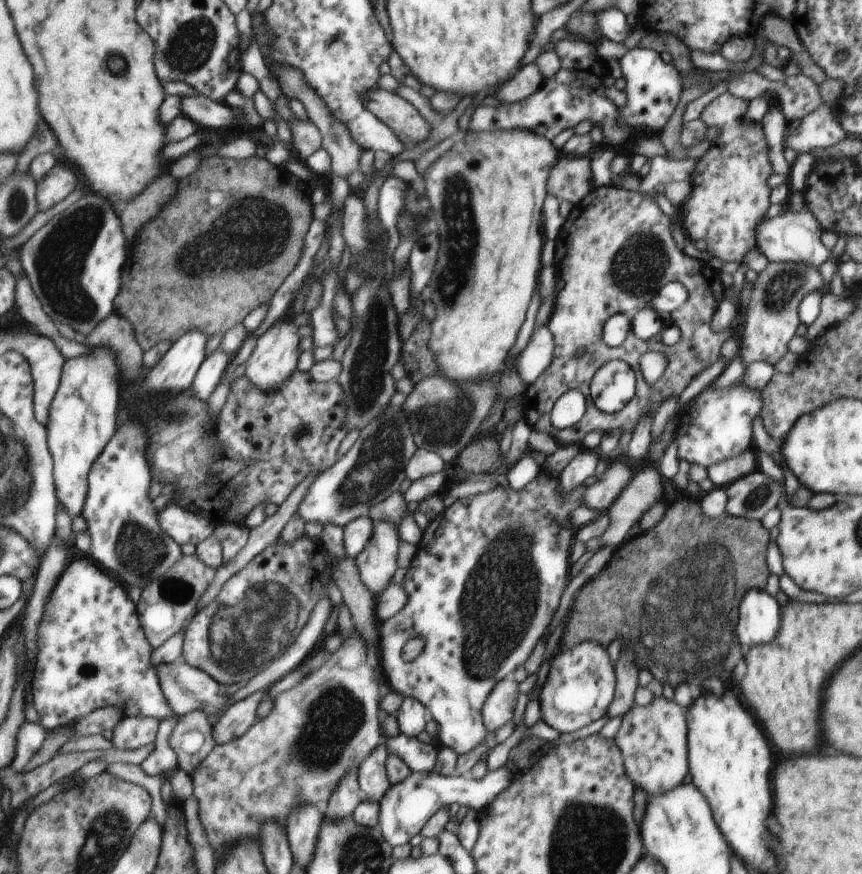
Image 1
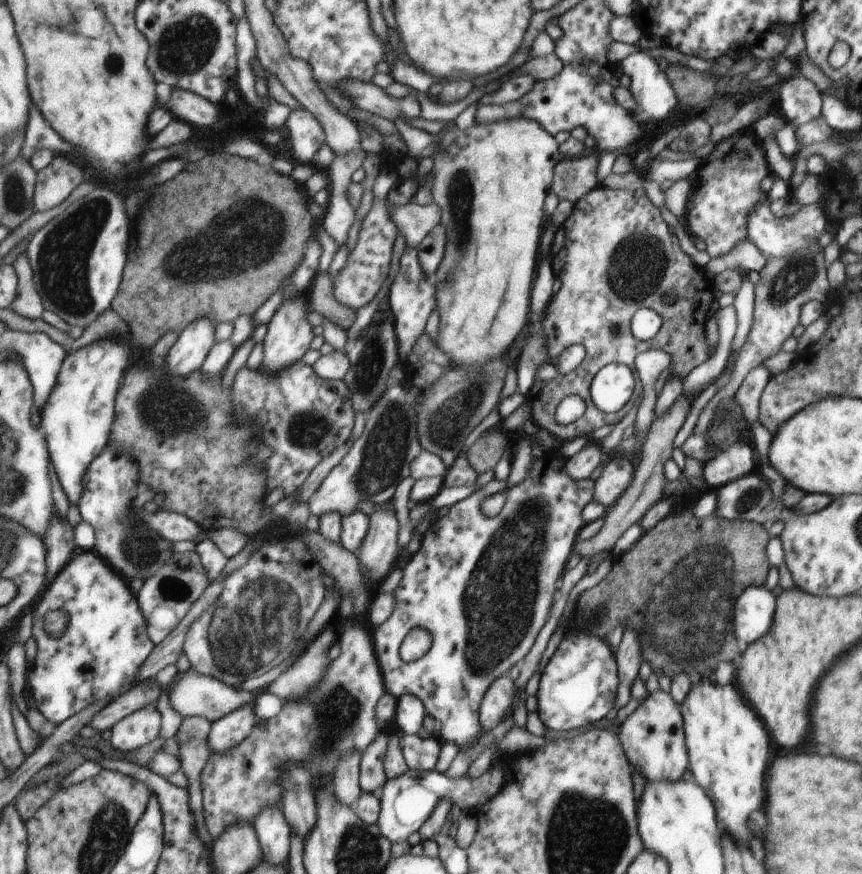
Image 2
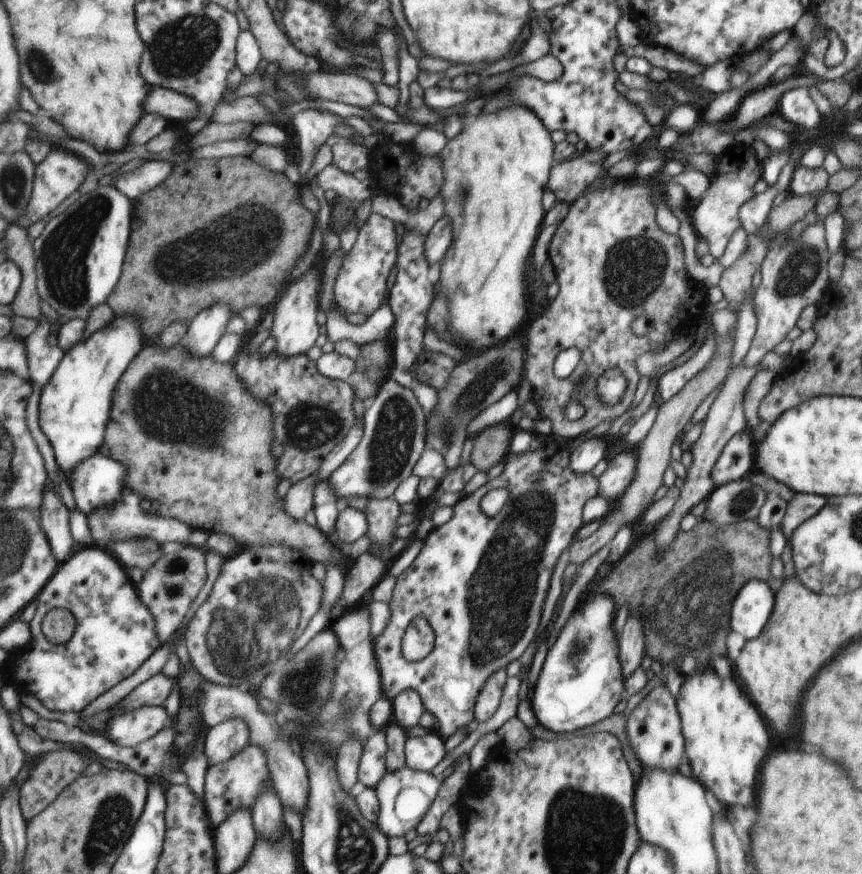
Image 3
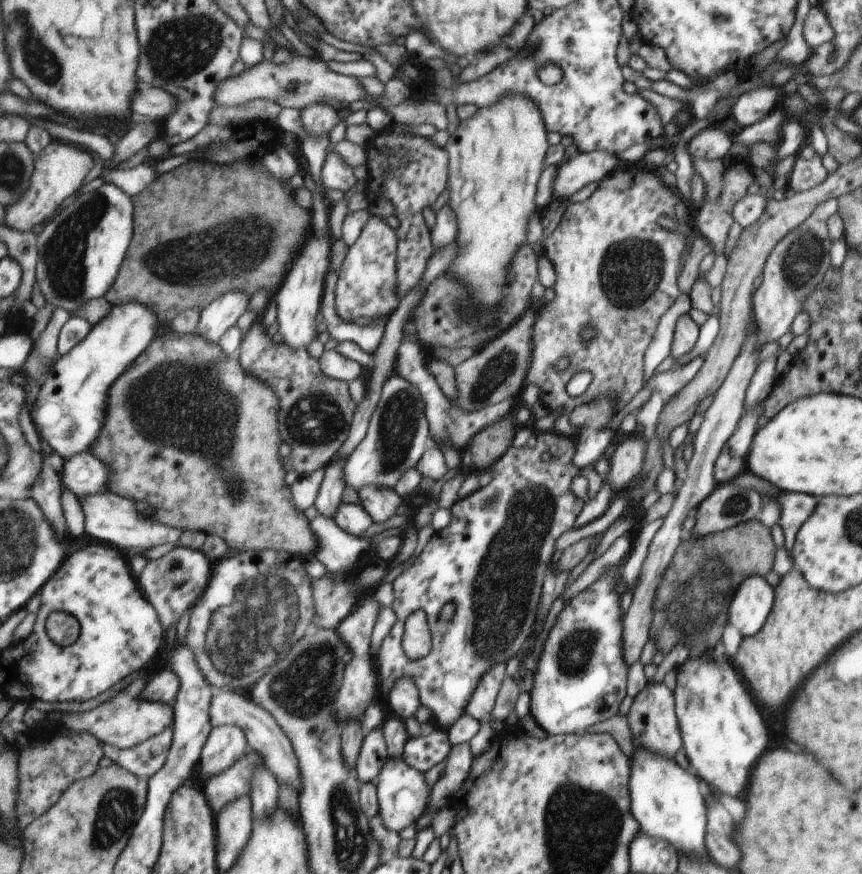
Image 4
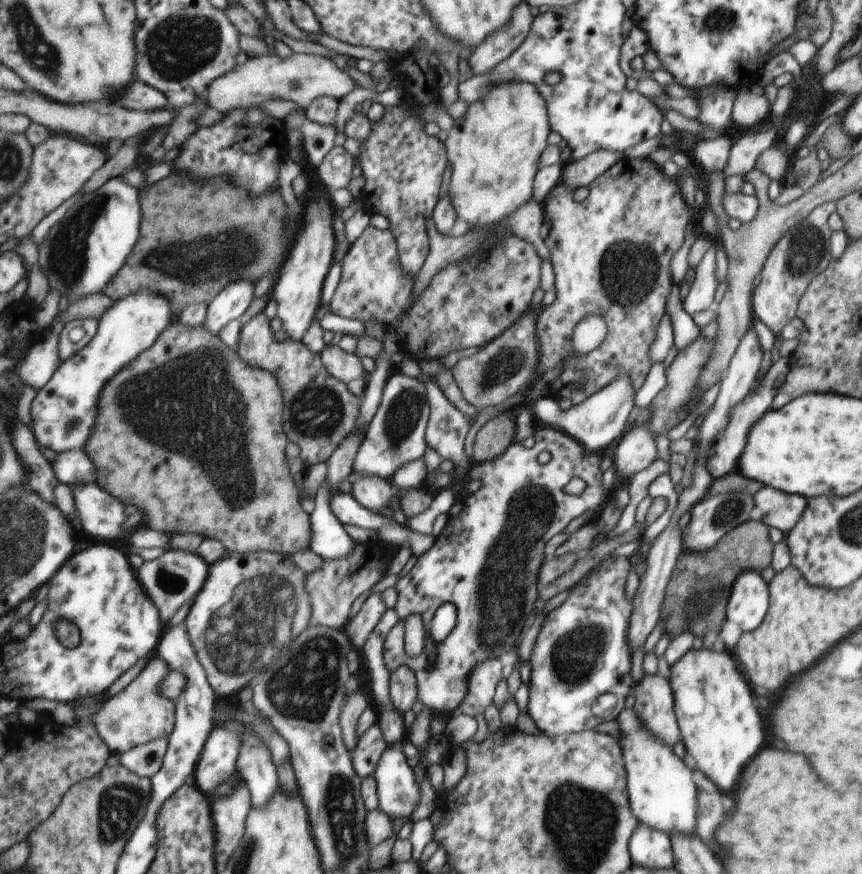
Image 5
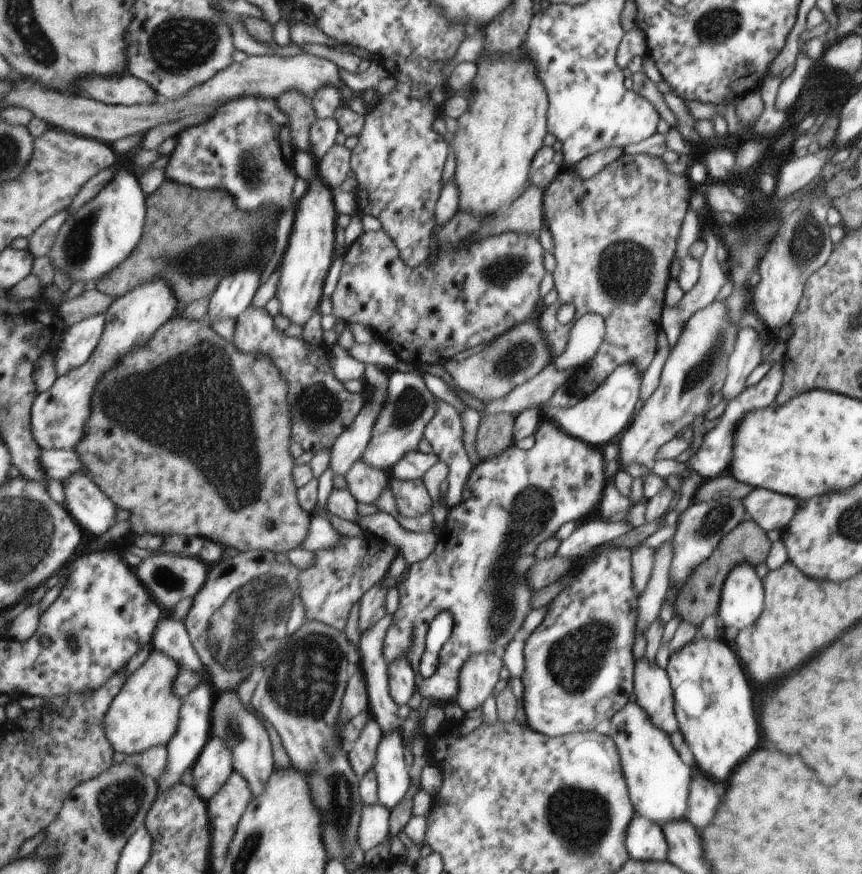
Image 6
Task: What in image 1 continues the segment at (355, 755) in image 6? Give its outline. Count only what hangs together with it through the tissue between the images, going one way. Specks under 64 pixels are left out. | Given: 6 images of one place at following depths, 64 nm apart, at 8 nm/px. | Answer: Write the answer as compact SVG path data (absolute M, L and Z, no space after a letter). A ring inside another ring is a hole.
M380 742L380 748L374 748L372 756L360 764L358 782L362 801L374 800L379 804L388 788L392 788L392 782L388 780L387 750L386 744Z

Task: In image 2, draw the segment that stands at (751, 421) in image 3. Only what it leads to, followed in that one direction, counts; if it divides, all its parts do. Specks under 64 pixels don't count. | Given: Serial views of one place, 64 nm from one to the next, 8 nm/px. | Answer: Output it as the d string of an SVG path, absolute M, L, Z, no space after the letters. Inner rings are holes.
M760 421L752 423L752 444L757 449L758 458L762 465L762 472L769 481L769 488L772 491L772 495L777 498L782 497L786 480L776 471L769 463L768 449L772 440L772 434L762 426Z

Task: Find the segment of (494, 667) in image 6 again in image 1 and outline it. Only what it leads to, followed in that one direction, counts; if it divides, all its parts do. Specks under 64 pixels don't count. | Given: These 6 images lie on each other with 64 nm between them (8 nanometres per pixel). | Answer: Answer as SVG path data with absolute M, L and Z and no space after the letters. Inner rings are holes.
M510 677L504 678L491 691L482 706L482 716L487 732L494 732L512 720L512 712L518 700L518 684Z

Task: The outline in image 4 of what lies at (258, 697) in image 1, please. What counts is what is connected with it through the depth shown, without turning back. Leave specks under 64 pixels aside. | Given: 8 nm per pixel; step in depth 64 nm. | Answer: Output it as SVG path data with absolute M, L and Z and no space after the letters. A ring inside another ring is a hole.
M234 725L215 727L204 747L199 764L202 786L212 778L220 776L222 772L230 770L250 749L249 738L244 728Z

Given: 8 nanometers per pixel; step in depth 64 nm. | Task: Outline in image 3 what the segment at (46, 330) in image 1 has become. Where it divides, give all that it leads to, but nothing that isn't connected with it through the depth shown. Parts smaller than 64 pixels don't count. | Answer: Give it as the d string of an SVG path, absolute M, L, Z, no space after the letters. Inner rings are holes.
M11 223L6 232L8 258L16 261L23 272L23 283L19 296L11 305L16 315L28 318L42 316L42 295L39 291L39 276L37 268L35 241L30 240L28 229Z

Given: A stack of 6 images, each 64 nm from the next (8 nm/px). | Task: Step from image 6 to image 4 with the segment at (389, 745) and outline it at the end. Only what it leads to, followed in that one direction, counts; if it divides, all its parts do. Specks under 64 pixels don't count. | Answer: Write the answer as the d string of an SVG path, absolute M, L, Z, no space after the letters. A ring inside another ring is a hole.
M403 756L387 758L376 784L380 818L388 830L399 833L406 826L410 826L413 822L416 823L429 804L428 798L430 798L431 791L430 786L424 780L424 774L408 766Z

